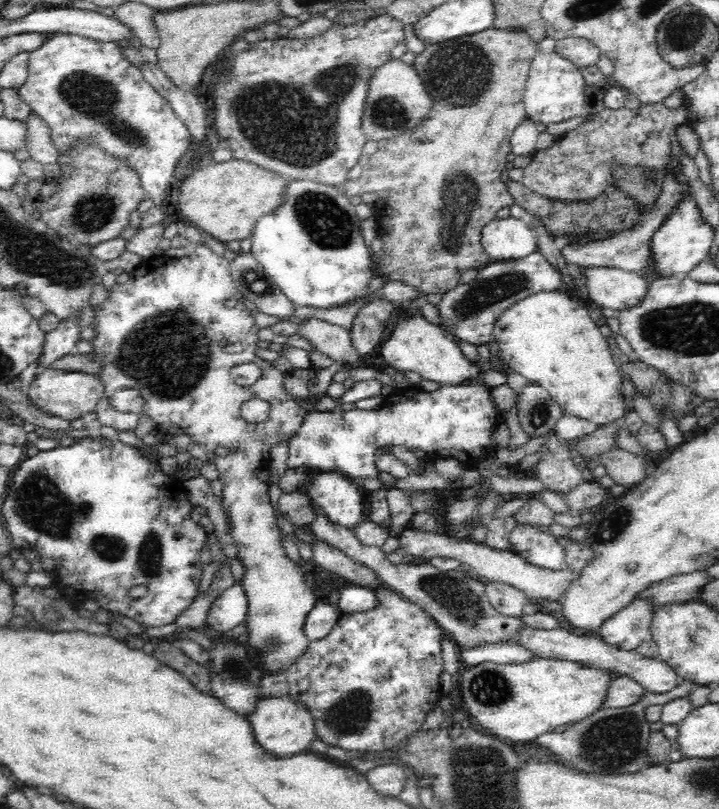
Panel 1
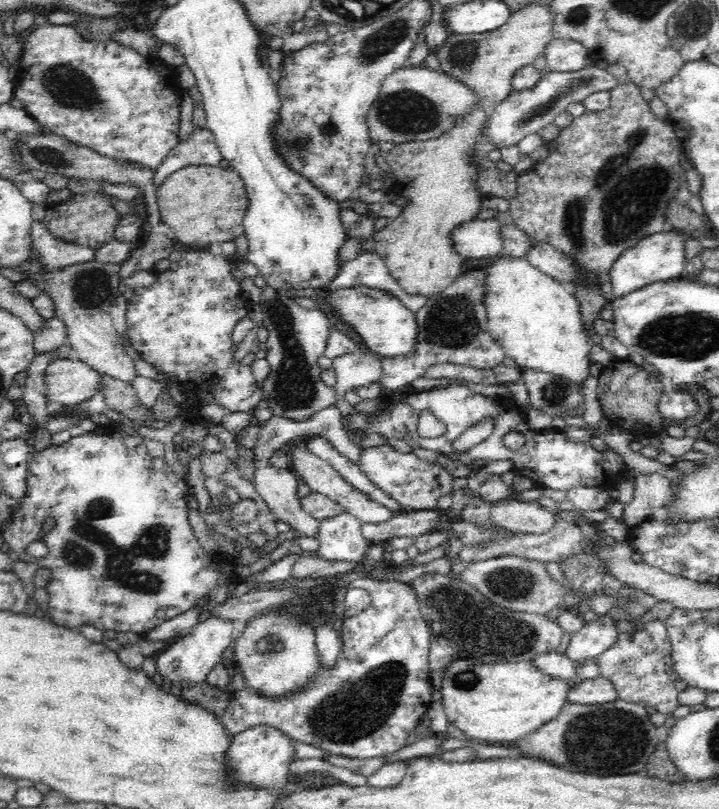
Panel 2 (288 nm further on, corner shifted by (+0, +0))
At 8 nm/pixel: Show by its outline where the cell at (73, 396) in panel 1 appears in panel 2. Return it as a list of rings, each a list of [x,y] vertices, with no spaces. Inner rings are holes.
[[[78,358],[56,360],[46,370],[46,400],[66,410],[90,400],[100,392],[100,376]]]

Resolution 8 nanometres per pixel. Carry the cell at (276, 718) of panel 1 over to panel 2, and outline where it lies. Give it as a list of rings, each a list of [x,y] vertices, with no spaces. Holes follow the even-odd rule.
[[[258,724],[242,730],[234,736],[234,744],[230,746],[230,762],[234,764],[234,774],[244,782],[254,782],[256,786],[282,786],[286,776],[290,776],[288,768],[296,758],[294,740],[280,726]]]

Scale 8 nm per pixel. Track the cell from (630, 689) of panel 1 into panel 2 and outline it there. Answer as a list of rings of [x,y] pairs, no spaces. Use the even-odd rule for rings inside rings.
[[[596,678],[596,680],[586,680],[586,682],[576,682],[574,690],[570,690],[570,702],[572,704],[582,704],[582,706],[592,706],[592,704],[610,704],[620,700],[620,694],[610,678]]]

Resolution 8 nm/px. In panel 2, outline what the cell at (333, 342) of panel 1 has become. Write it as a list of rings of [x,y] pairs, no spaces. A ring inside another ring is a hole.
[[[348,352],[348,354],[336,354],[332,358],[332,368],[336,370],[336,384],[334,394],[336,394],[336,408],[342,412],[342,422],[354,412],[354,406],[346,402],[346,392],[348,390],[358,390],[360,386],[368,386],[380,380],[382,372],[382,358],[372,352]]]

